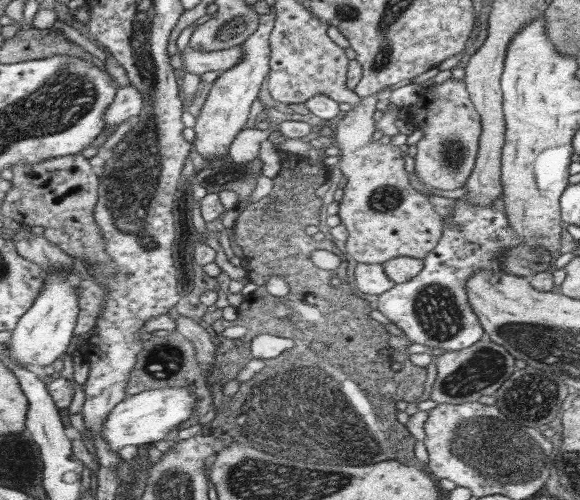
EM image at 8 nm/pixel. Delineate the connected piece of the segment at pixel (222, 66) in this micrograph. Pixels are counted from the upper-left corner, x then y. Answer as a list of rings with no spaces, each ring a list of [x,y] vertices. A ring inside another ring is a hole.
[[[240,44],[223,50],[195,51],[188,49],[181,53],[185,73],[191,72],[200,76],[206,71],[222,73],[235,67],[243,60],[244,48]]]

